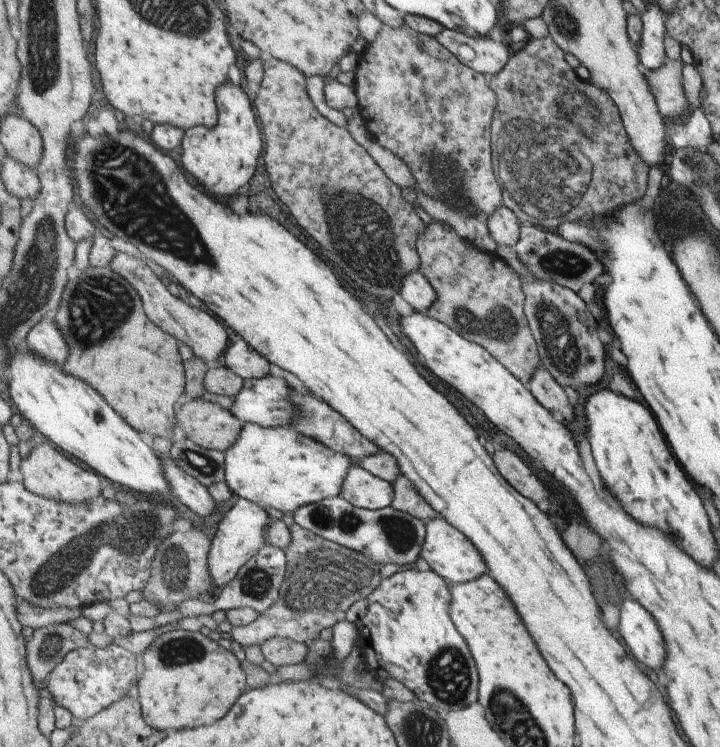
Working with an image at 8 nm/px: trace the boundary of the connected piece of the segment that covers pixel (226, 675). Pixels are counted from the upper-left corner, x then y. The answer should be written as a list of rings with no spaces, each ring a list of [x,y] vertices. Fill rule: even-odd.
[[[175,629],[162,633],[143,651],[140,658],[140,706],[145,720],[155,728],[183,730],[215,724],[227,716],[239,694],[249,690],[241,661],[237,660],[231,650],[224,649],[200,631]]]

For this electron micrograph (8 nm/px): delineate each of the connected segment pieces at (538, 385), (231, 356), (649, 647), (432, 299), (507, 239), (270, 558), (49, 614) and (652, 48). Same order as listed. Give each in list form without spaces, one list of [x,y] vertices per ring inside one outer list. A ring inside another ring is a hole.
[[[541,366],[534,373],[527,386],[537,401],[547,410],[557,414],[557,417],[567,418],[567,420],[575,418],[567,392],[563,390],[563,386],[551,375],[551,372],[546,370],[545,366]]]
[[[244,339],[233,342],[224,352],[226,367],[245,379],[267,377],[271,362],[263,358]]]
[[[627,600],[621,606],[619,630],[631,652],[643,664],[659,670],[665,662],[665,642],[657,626],[657,620],[635,600]]]
[[[420,272],[406,276],[399,294],[414,310],[429,310],[438,300],[438,294],[431,282]]]
[[[501,206],[494,214],[485,218],[490,234],[499,246],[515,247],[520,240],[522,228],[521,215],[516,214],[509,206]]]
[[[266,543],[259,554],[255,554],[245,566],[235,576],[235,580],[231,584],[227,584],[217,593],[217,597],[210,601],[187,600],[187,604],[183,604],[183,608],[175,608],[171,612],[160,612],[155,618],[141,616],[127,616],[129,624],[131,624],[131,632],[143,632],[149,629],[157,628],[166,623],[176,622],[180,619],[199,616],[212,615],[212,613],[223,610],[233,610],[236,608],[255,608],[259,613],[265,613],[279,599],[279,587],[283,580],[286,579],[287,572],[287,557],[286,552],[279,547]]]
[[[17,597],[17,614],[19,614],[19,623],[23,627],[38,629],[56,624],[65,623],[67,620],[75,620],[82,616],[82,610],[57,608],[43,609],[27,602],[23,598]]]
[[[657,3],[642,15],[644,22],[643,36],[639,48],[641,64],[645,70],[654,71],[667,64],[665,52],[666,14]]]

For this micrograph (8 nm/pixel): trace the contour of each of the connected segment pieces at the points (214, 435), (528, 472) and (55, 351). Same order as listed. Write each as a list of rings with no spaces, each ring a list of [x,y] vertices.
[[[192,399],[181,409],[180,434],[206,449],[226,452],[239,440],[244,423],[219,404]]]
[[[497,450],[495,452],[495,462],[501,470],[501,474],[527,498],[531,498],[533,502],[541,502],[543,498],[549,498],[547,488],[543,486],[543,482],[537,478],[537,474],[525,464],[523,458],[519,458],[515,452],[511,450]]]
[[[47,318],[35,325],[26,338],[26,345],[31,348],[31,352],[39,354],[47,362],[61,366],[69,360],[71,350],[67,338],[63,336],[63,330],[59,330],[59,326],[55,324],[55,318]]]

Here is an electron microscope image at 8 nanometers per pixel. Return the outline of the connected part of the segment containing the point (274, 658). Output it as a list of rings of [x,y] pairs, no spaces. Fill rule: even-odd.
[[[271,638],[261,646],[264,658],[275,667],[291,666],[307,660],[307,643],[291,638]]]

